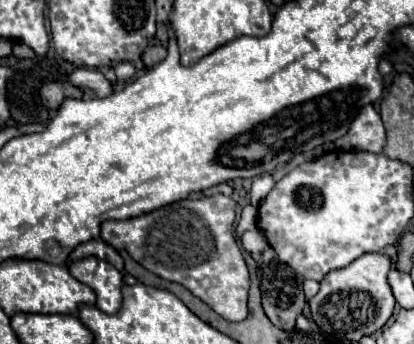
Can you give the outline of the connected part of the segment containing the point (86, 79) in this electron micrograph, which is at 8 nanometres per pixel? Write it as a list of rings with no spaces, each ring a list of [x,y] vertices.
[[[76,68],[70,74],[70,82],[80,88],[80,90],[92,90],[98,98],[110,96],[112,94],[112,86],[110,82],[104,78],[102,72],[98,70],[88,70],[88,68]]]

